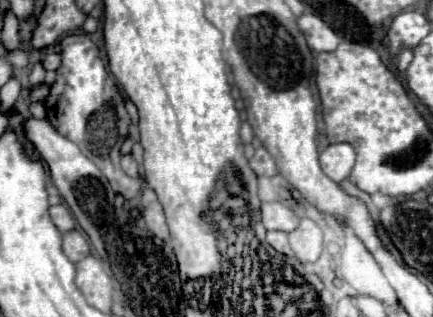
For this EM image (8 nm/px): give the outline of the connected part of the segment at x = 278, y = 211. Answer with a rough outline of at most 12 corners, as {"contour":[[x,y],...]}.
{"contour":[[280,202],[262,204],[266,230],[292,232],[300,218]]}

